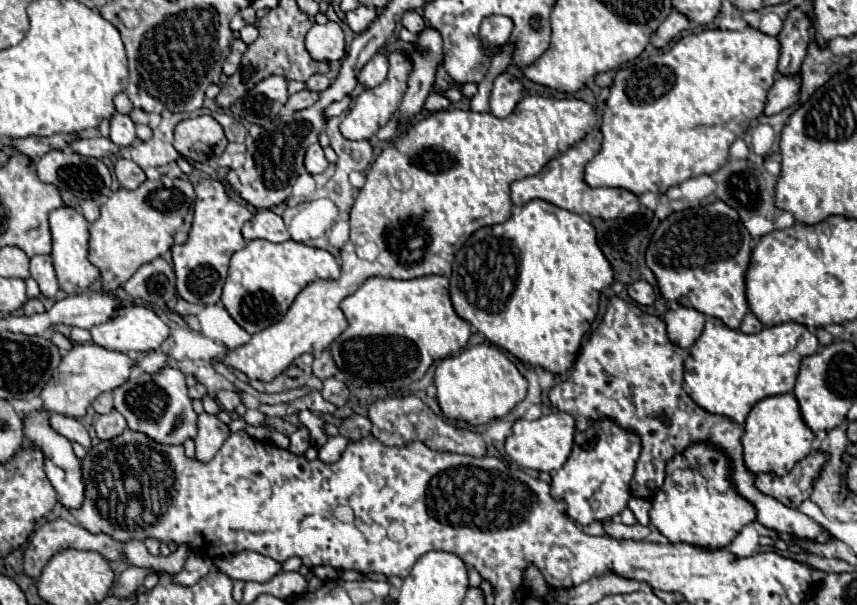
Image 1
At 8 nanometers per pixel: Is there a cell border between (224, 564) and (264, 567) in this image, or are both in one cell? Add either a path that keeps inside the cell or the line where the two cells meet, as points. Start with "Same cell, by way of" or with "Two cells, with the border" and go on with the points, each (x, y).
Same cell, by way of (242, 575)

